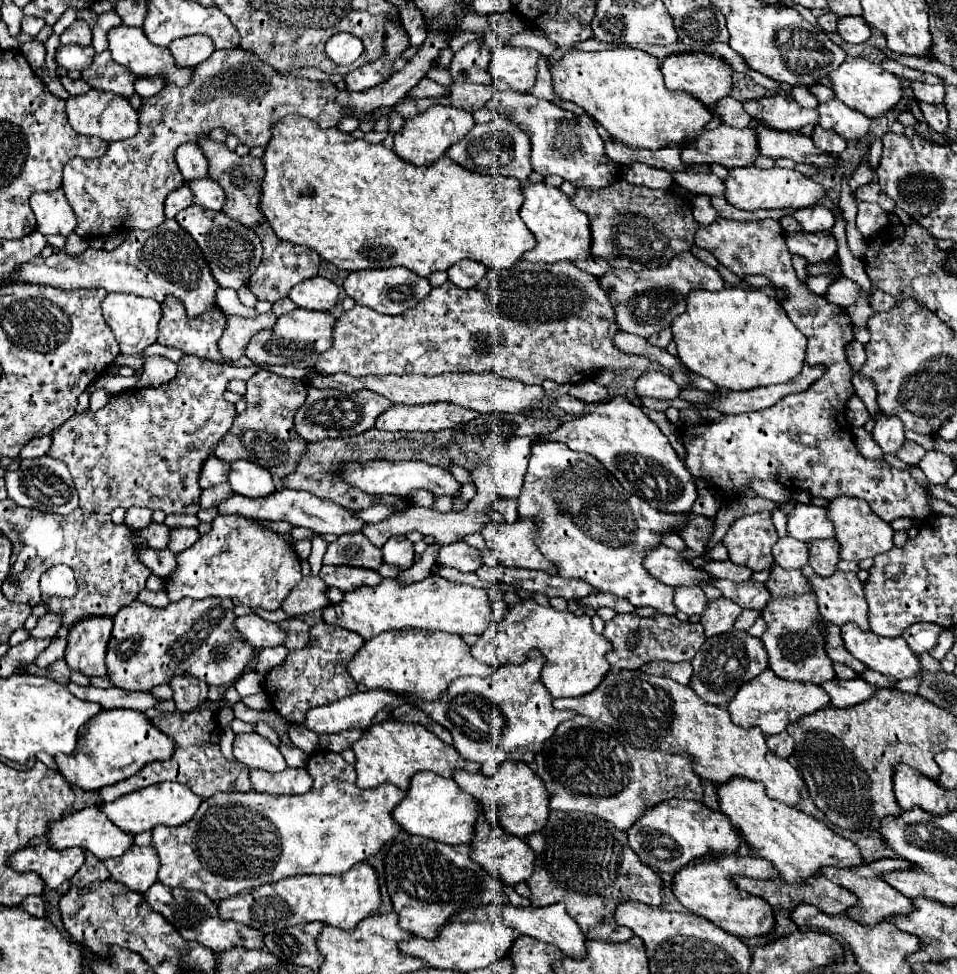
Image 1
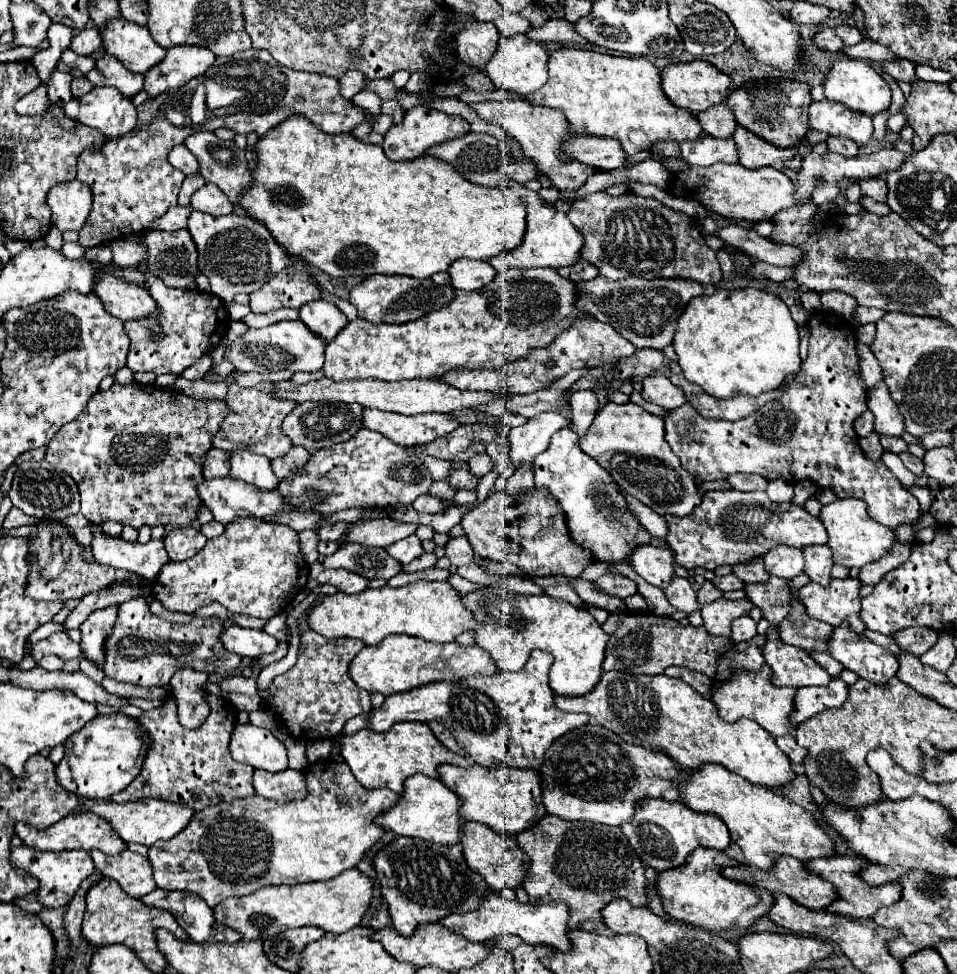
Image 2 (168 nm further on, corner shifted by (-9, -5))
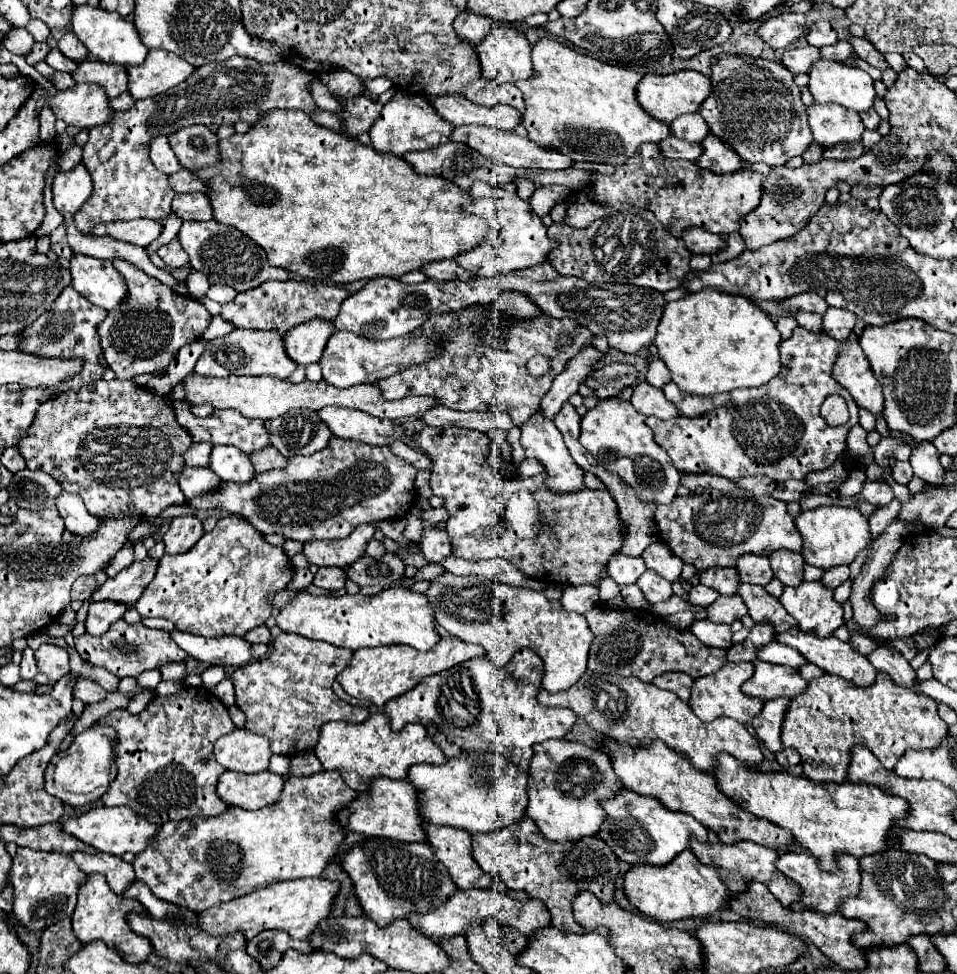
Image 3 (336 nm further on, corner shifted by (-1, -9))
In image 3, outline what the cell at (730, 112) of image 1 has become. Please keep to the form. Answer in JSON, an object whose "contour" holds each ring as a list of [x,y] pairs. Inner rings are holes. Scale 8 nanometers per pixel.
{"contour":[[[699,112],[679,116],[675,122],[671,122],[671,128],[677,138],[683,138],[687,142],[703,142],[703,138],[709,134],[709,126],[703,122],[703,116]]]}

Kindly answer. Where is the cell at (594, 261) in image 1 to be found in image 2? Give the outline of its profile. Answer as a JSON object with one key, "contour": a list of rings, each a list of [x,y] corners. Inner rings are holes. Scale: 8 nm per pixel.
{"contour":[[[579,260],[579,262],[575,262],[573,266],[557,268],[557,274],[559,274],[561,278],[569,278],[569,280],[573,280],[573,282],[579,282],[579,280],[591,280],[591,278],[599,276],[599,270],[595,270],[595,266],[591,266],[589,262]]]}

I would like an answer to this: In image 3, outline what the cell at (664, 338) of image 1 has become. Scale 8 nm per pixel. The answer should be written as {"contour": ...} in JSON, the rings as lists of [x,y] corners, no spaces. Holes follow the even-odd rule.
{"contour":[[[611,362],[595,368],[579,386],[579,394],[611,398],[617,396],[625,386],[633,386],[637,378],[639,378],[639,370],[633,364]]]}

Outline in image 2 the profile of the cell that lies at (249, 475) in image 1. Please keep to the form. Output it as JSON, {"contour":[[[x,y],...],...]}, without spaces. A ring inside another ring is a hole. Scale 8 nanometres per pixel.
{"contour":[[[235,450],[229,454],[229,476],[253,484],[261,490],[275,490],[279,480],[275,478],[271,464],[267,458],[251,452],[251,450]]]}

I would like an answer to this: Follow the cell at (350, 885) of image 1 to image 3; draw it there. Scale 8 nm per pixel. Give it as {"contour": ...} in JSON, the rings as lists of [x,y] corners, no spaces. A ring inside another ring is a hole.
{"contour":[[[313,878],[313,880],[287,880],[279,884],[269,884],[267,888],[259,888],[247,896],[235,898],[231,902],[219,904],[199,914],[201,928],[211,936],[229,936],[235,932],[245,934],[247,940],[257,936],[263,930],[283,930],[291,938],[309,940],[311,934],[317,930],[319,922],[331,916],[333,900],[339,894],[341,884],[327,878]]]}

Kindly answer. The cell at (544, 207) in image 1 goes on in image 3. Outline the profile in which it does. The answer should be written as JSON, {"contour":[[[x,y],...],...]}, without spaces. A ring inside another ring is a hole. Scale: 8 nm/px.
{"contour":[[[475,182],[469,192],[473,198],[469,210],[477,216],[483,216],[491,226],[491,238],[487,234],[487,240],[481,246],[455,258],[459,266],[473,272],[475,276],[491,278],[495,274],[513,274],[515,270],[543,264],[547,262],[547,254],[555,250],[555,246],[559,246],[547,236],[547,228],[543,226],[541,218],[531,210],[529,202],[521,200],[517,194],[505,192],[503,188],[493,188],[487,182]]]}

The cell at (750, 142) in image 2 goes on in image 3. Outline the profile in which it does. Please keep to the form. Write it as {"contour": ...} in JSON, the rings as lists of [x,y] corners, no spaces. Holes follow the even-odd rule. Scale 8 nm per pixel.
{"contour":[[[709,134],[701,142],[701,146],[703,146],[703,156],[695,162],[701,168],[713,170],[717,174],[729,174],[729,172],[745,166],[745,162],[739,158],[739,154],[733,154],[731,146],[727,146],[725,142],[719,142],[719,138],[715,138],[715,134]]]}

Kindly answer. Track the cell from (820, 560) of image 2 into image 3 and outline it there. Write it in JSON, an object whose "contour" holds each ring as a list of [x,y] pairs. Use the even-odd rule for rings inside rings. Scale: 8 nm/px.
{"contour":[[[777,550],[771,556],[771,568],[775,570],[775,578],[779,578],[785,586],[799,586],[803,582],[803,556],[799,552]]]}

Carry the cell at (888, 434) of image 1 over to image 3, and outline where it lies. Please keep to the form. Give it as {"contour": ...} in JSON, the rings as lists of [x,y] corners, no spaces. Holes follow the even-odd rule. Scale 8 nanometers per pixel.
{"contour":[[[841,342],[841,352],[833,372],[835,380],[849,390],[859,408],[869,410],[877,418],[883,416],[883,390],[857,342]]]}

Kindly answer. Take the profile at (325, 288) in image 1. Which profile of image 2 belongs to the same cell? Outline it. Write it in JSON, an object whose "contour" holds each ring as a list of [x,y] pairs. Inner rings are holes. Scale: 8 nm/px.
{"contour":[[[319,300],[319,302],[311,302],[301,308],[301,322],[315,336],[323,338],[325,342],[331,342],[349,320],[335,304]]]}

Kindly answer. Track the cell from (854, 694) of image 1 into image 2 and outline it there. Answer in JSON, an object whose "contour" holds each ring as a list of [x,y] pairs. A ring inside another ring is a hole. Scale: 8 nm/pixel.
{"contour":[[[831,680],[827,686],[809,686],[799,688],[795,694],[795,704],[791,712],[791,726],[801,724],[803,720],[815,716],[825,708],[839,708],[847,698],[849,686],[841,680]]]}

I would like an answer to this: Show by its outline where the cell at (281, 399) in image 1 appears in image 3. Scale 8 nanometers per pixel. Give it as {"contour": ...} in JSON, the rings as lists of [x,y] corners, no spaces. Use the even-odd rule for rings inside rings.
{"contour":[[[173,402],[175,406],[175,416],[177,416],[177,422],[183,424],[185,430],[191,432],[193,436],[193,442],[211,442],[211,444],[231,444],[231,446],[237,446],[239,450],[243,450],[245,454],[255,454],[263,448],[267,448],[271,444],[269,436],[267,434],[267,428],[265,428],[265,420],[259,420],[259,418],[247,418],[243,414],[239,414],[237,410],[213,410],[211,416],[207,418],[197,418],[191,414],[189,410],[189,404],[187,402]]]}

